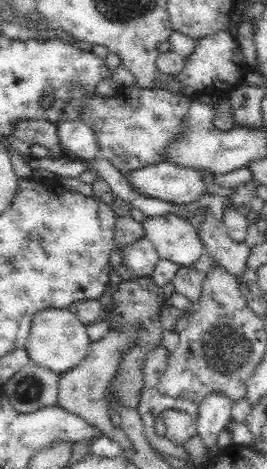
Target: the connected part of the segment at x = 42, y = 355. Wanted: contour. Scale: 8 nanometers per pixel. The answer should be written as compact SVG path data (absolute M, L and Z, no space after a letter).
M44 309L38 311L31 322L28 342L25 346L32 363L50 369L57 375L72 370L90 351L92 342L87 325L80 322L69 309Z

